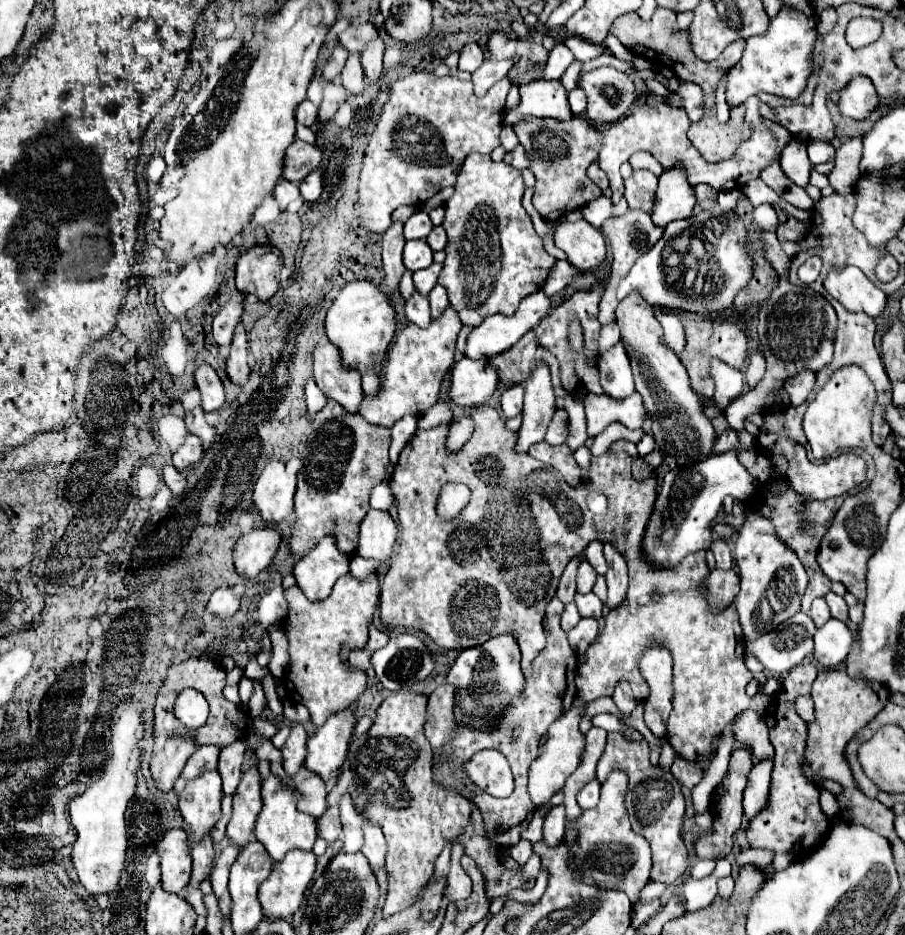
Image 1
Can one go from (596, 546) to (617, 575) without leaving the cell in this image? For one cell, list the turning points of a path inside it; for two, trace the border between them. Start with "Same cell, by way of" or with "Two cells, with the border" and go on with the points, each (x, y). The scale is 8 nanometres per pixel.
Two cells, with the border (604, 544), (604, 556), (608, 565), (608, 571), (605, 573), (605, 576)

